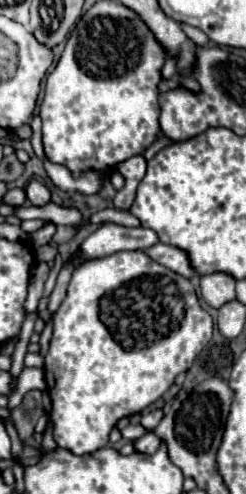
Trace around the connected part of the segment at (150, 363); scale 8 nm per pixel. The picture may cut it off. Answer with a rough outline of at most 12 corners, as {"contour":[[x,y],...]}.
{"contour":[[143,251],[83,261],[45,381],[77,455],[155,403],[213,319]]}

